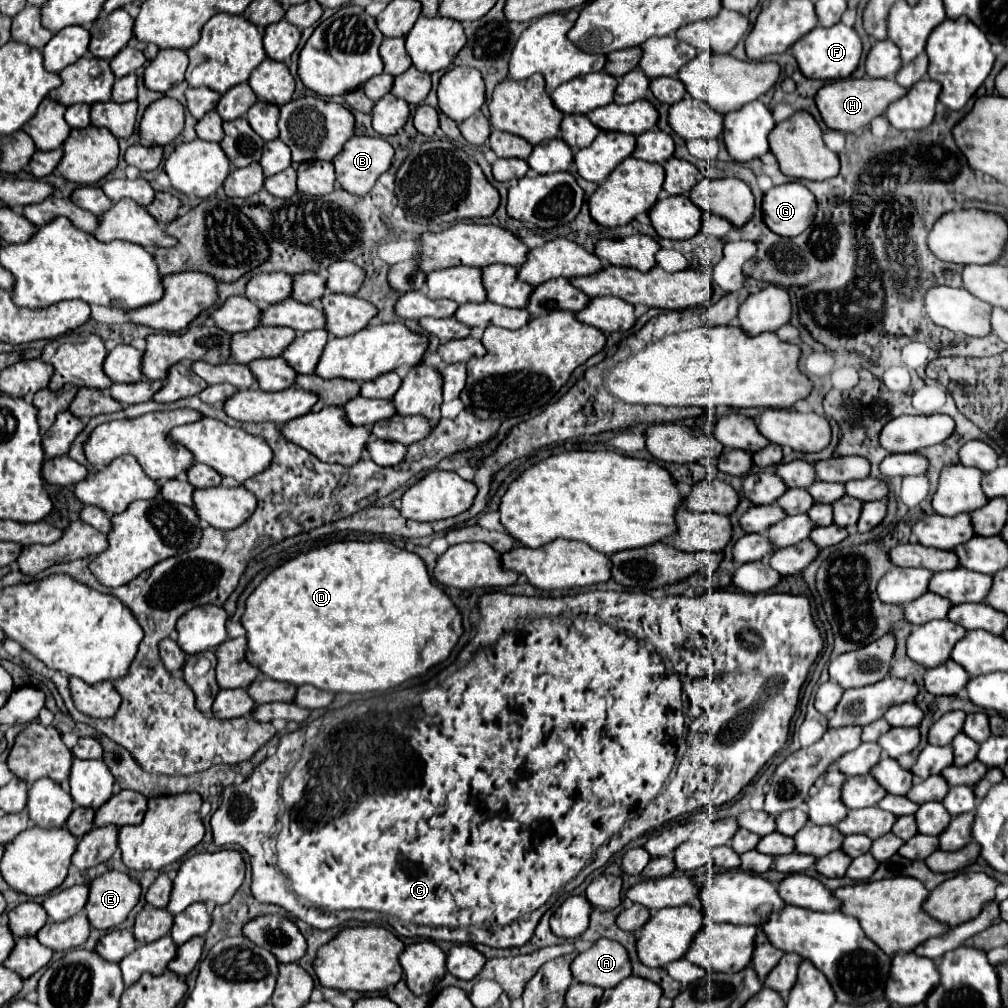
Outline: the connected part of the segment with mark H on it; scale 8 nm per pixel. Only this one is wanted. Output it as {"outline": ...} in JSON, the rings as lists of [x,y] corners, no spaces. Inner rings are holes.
{"outline":[[[844,78],[822,86],[816,94],[816,106],[828,128],[838,132],[856,132],[858,128],[870,126],[872,118],[882,116],[886,108],[896,100],[906,96],[906,88],[896,84],[896,80],[874,80],[874,78]]]}

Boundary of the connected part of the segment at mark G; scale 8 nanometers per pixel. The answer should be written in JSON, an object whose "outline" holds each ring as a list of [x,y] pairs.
{"outline":[[[800,182],[774,186],[764,194],[762,216],[774,234],[794,238],[812,226],[816,216],[816,198]]]}

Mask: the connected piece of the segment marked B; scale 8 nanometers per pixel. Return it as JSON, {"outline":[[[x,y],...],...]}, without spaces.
{"outline":[[[352,136],[340,156],[332,160],[336,182],[350,194],[366,196],[380,174],[384,174],[394,158],[394,148],[384,138]]]}

